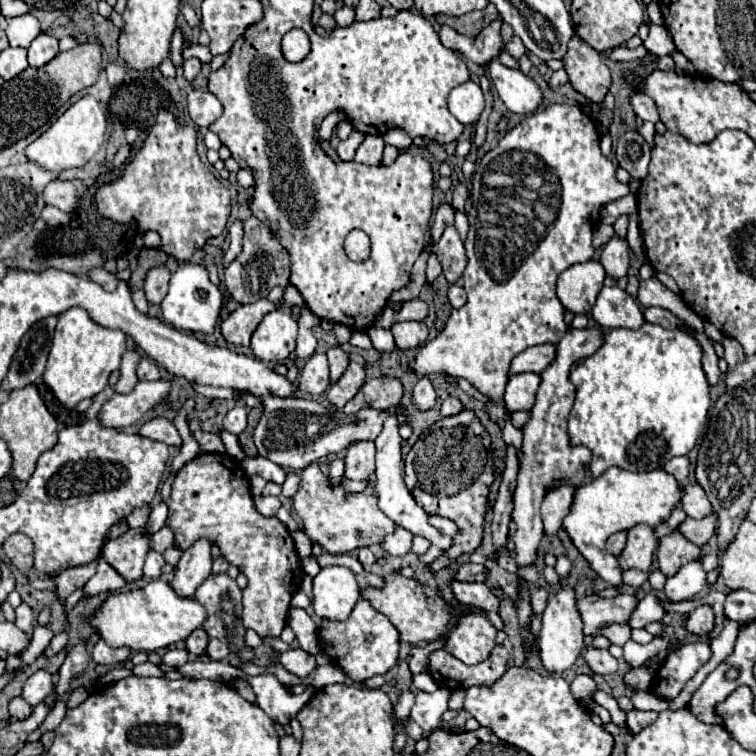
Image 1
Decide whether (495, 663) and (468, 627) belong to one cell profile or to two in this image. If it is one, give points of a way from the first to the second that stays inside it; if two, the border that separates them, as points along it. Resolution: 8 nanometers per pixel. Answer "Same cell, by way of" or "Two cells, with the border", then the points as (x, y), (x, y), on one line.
Two cells, with the border (443, 648), (452, 656), (463, 661), (463, 663), (476, 665), (487, 659), (496, 645)

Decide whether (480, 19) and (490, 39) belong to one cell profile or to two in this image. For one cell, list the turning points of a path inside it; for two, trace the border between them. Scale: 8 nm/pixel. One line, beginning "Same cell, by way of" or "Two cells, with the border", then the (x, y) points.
Two cells, with the border (442, 26), (448, 25), (455, 29), (457, 33), (465, 35), (465, 37), (476, 37), (489, 23), (493, 23), (495, 19), (500, 18)

